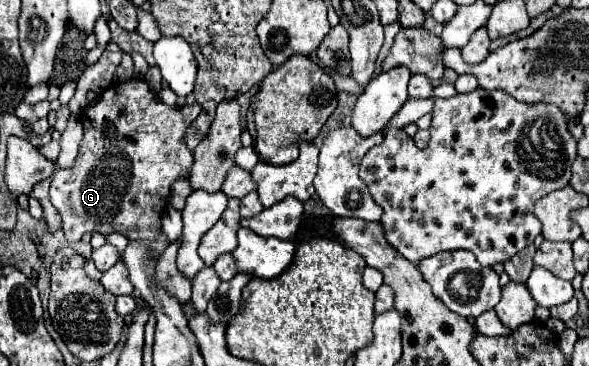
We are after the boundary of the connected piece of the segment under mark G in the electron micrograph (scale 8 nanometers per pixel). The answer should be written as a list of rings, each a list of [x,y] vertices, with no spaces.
[[[129,79],[125,83],[109,85],[99,101],[87,107],[79,117],[85,127],[85,135],[79,147],[77,163],[69,169],[59,169],[51,181],[51,203],[63,219],[63,233],[67,241],[79,241],[83,233],[127,233],[127,239],[137,237],[137,241],[155,237],[155,231],[161,227],[161,211],[169,203],[171,185],[189,175],[193,153],[187,149],[183,137],[191,121],[201,113],[201,105],[169,107],[165,105],[143,79]]]

